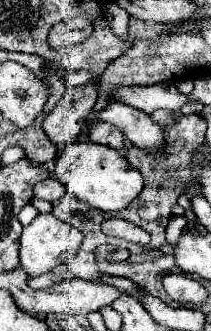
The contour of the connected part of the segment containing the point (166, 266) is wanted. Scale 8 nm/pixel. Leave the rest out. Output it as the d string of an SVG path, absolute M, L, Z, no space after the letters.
M101 245L95 255L97 255L97 263L101 273L118 277L125 277L135 281L139 287L143 287L147 293L155 295L164 303L171 307L175 307L175 302L172 301L165 289L161 279L165 275L179 274L181 269L177 269L175 265L175 257L173 255L163 255L159 261L155 263L137 263L137 265L129 265L129 263L107 263L107 255L111 253L111 245Z

